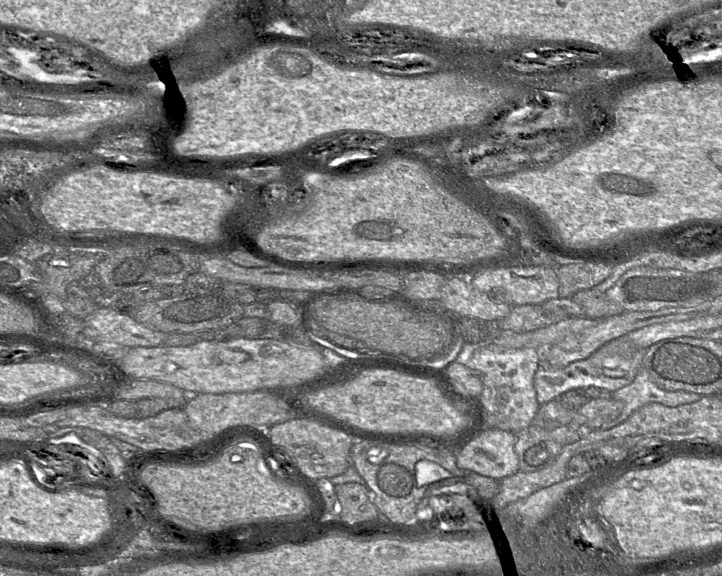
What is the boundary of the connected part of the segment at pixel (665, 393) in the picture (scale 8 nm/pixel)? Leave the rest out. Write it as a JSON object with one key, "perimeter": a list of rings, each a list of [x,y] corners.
{"perimeter":[[[642,360],[642,366],[640,367],[635,379],[627,386],[624,386],[620,388],[619,390],[615,391],[612,393],[612,398],[614,400],[619,400],[624,402],[624,409],[622,413],[619,415],[617,419],[614,421],[610,422],[607,425],[607,429],[611,429],[613,427],[616,427],[623,423],[625,420],[627,420],[635,411],[637,411],[639,408],[642,406],[649,404],[649,403],[660,403],[662,405],[668,406],[668,407],[677,407],[683,404],[689,404],[693,402],[697,402],[702,398],[702,395],[696,394],[693,392],[687,392],[687,391],[669,391],[669,390],[664,390],[660,387],[658,387],[651,379],[650,374],[648,373],[647,369],[643,367],[643,360]]]}

